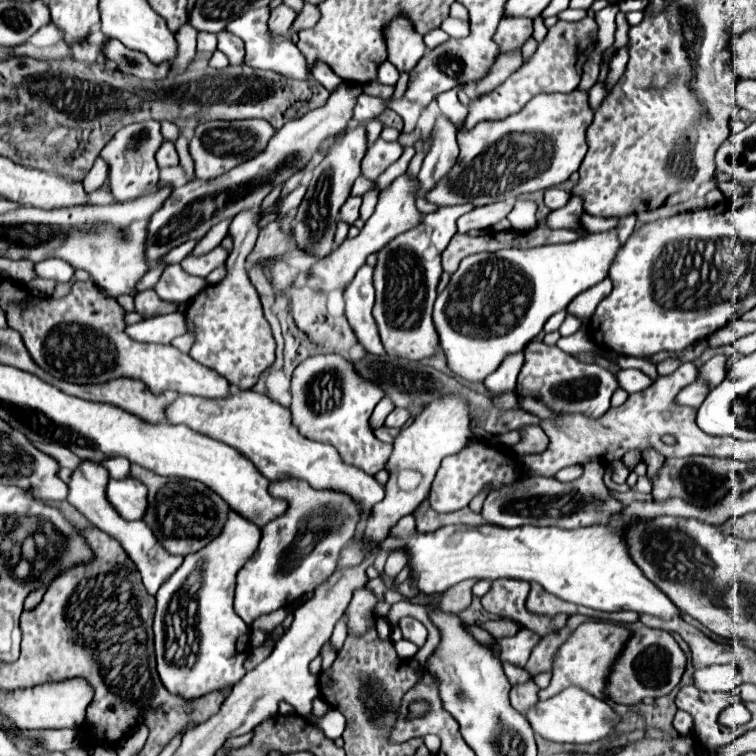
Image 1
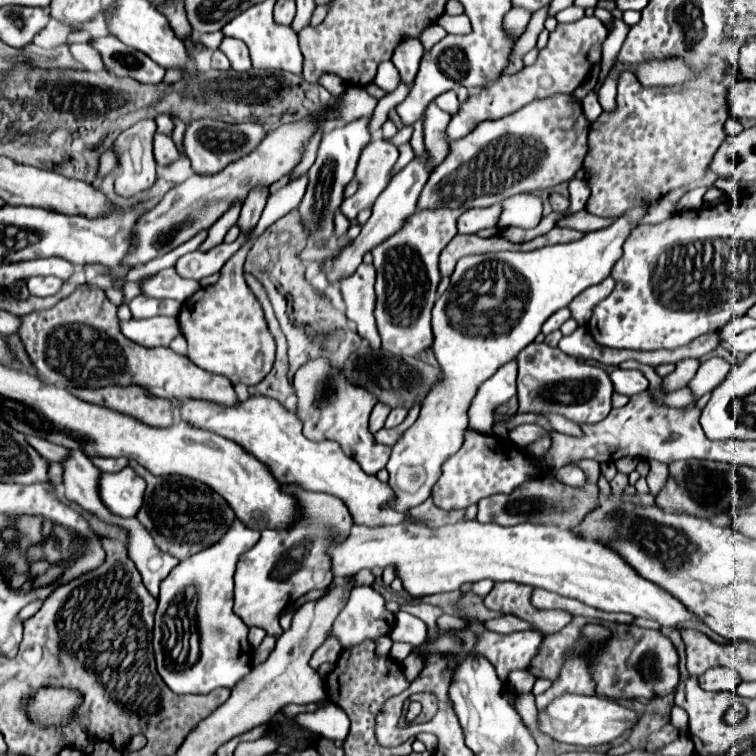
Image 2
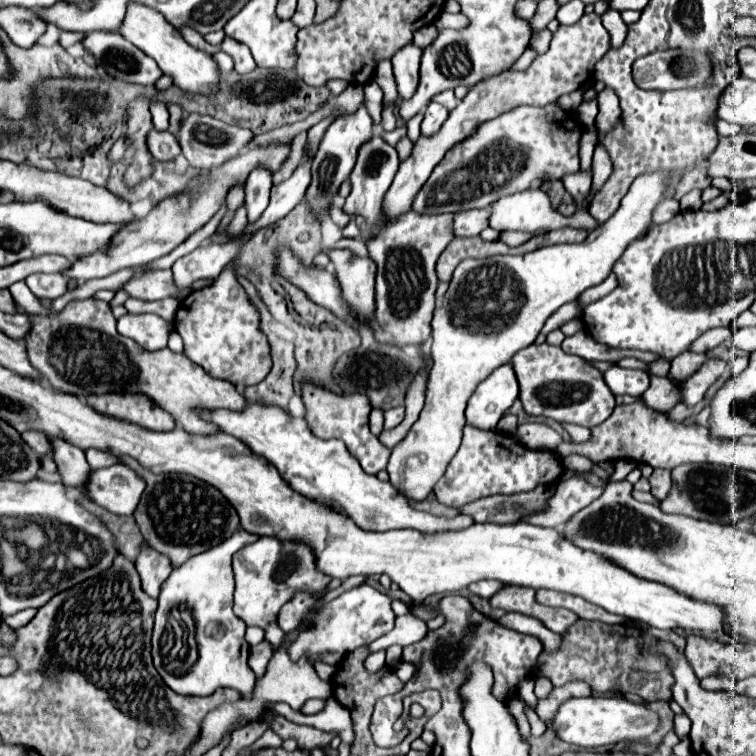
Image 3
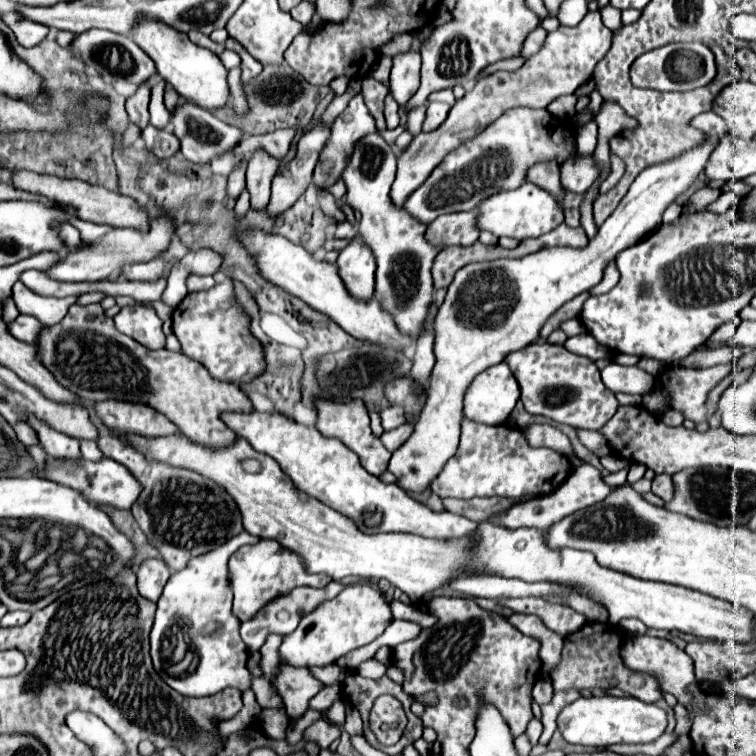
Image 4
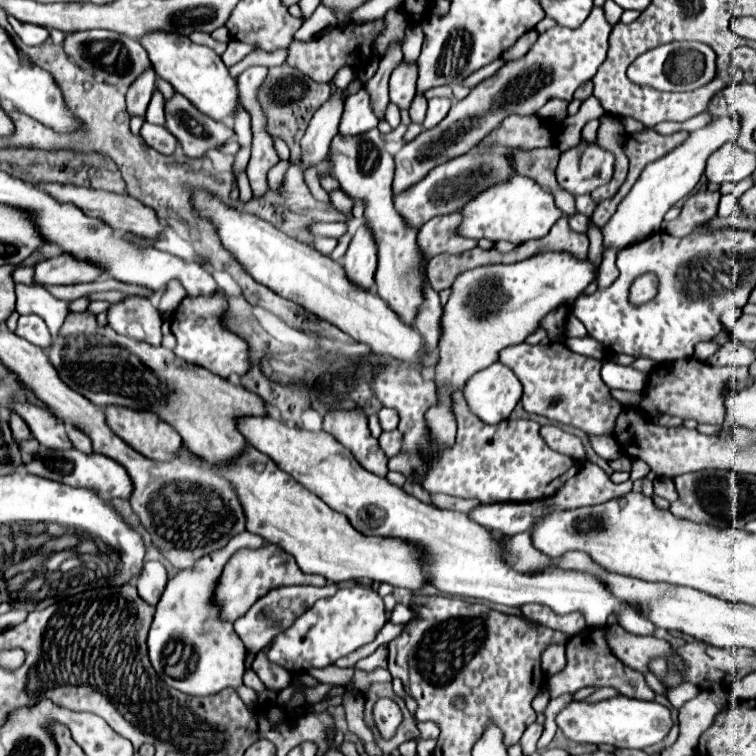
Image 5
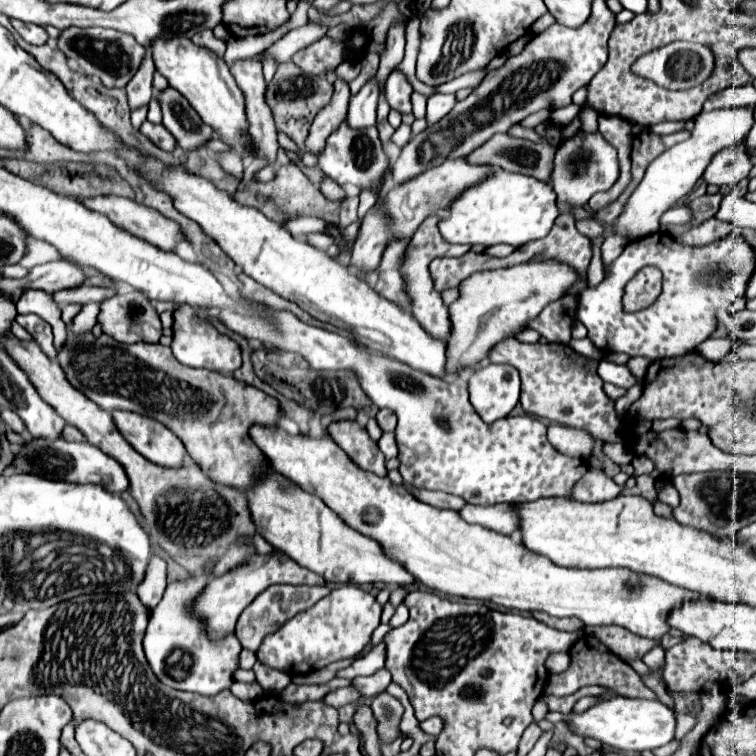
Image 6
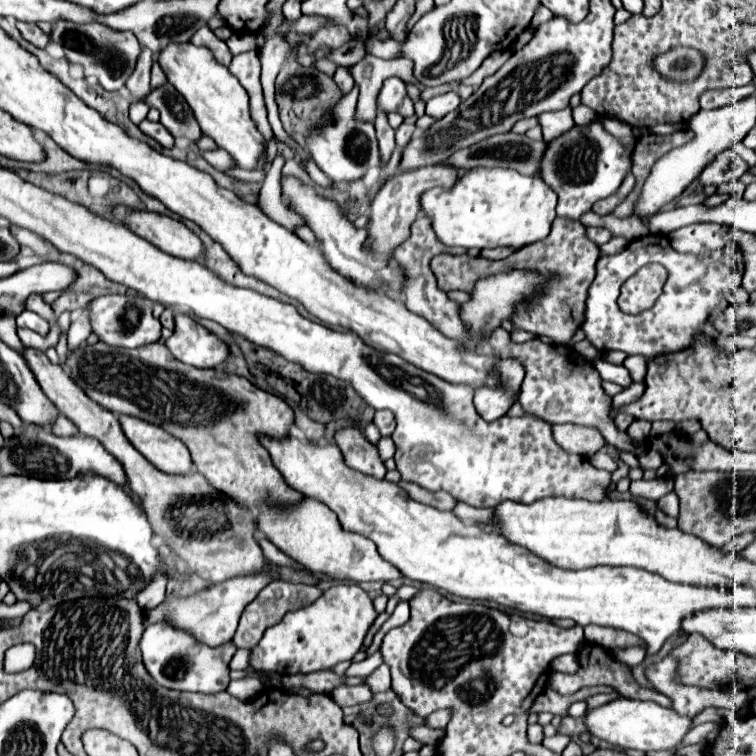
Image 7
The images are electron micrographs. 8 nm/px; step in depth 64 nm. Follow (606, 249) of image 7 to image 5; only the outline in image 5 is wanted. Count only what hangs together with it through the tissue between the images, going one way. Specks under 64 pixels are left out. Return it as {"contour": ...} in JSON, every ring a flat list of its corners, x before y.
{"contour":[[608,250,604,252,604,260,600,264,598,270,598,288,608,288,608,284,612,284,618,276,618,268,616,268,616,252,618,250]]}

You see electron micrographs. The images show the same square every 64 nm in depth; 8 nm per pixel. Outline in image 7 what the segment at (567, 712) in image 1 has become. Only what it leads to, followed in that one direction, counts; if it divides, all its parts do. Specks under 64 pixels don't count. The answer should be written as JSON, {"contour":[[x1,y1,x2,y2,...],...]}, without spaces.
{"contour":[[616,698,604,706,590,710,584,716,584,724,592,736,610,742,616,748,642,752,674,748,690,730,690,718,676,714,672,708,664,708,656,702,640,702,630,698]]}

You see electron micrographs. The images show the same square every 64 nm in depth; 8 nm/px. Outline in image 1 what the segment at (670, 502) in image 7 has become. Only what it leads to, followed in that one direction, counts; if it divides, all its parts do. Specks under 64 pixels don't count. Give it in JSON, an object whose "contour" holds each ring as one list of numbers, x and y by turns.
{"contour":[[648,448,648,452,642,452,642,460,648,464,648,478,652,480,652,474,664,464,664,458,658,456,658,452,652,452,652,450]]}

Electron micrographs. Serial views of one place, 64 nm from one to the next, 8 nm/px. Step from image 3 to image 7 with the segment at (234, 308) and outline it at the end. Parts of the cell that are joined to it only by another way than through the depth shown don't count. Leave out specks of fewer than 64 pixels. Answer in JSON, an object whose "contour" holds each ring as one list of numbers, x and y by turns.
{"contour":[[176,314,174,334,166,340,172,356,194,368,218,368,228,360,228,346,188,314]]}

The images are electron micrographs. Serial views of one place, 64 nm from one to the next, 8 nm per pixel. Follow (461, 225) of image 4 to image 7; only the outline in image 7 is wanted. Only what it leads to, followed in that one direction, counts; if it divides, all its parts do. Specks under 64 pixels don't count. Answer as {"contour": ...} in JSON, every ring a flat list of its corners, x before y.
{"contour":[[420,216,414,224,412,224,412,234,410,238,398,246,394,250,394,258,396,262,404,268,404,274,408,276,408,284,404,284,404,298,406,298,406,308,416,312,418,316,424,316,424,320,428,320,438,332,444,332,444,336,454,338,454,340,464,340,464,326,458,318,458,304,448,300,446,292,442,292,436,286,434,274,430,272,430,260,438,254,466,254,466,248,448,248,444,244,440,244,440,240,436,240,436,234,432,232,432,224,426,216]]}

